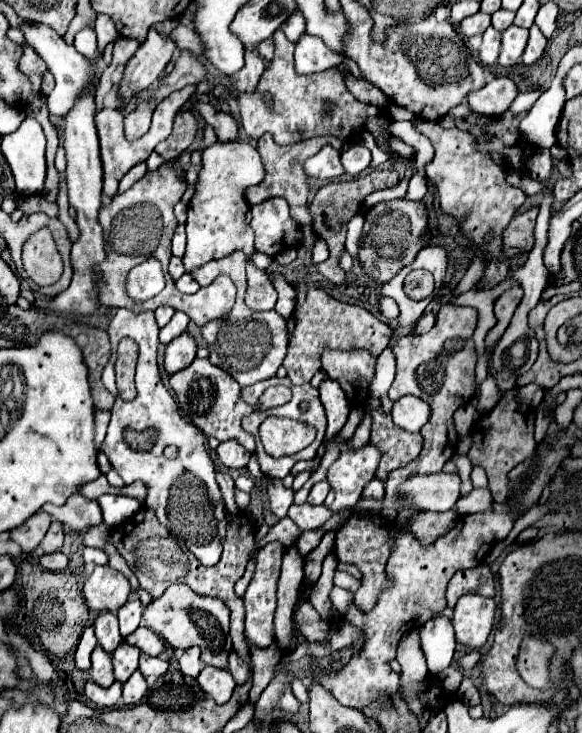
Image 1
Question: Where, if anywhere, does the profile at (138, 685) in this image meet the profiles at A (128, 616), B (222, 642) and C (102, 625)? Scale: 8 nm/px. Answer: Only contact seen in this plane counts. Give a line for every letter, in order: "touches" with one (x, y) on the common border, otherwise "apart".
A: apart
B: apart
C: apart

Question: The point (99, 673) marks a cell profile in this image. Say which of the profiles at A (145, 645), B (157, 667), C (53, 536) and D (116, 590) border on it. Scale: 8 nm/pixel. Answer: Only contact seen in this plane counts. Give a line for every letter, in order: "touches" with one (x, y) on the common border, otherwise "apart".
A: apart
B: apart
C: apart
D: apart

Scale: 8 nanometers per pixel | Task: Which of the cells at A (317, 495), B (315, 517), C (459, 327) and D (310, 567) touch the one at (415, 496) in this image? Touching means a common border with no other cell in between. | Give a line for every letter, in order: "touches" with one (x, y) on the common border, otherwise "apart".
A: apart
B: apart
C: touches (410, 478)
D: apart

